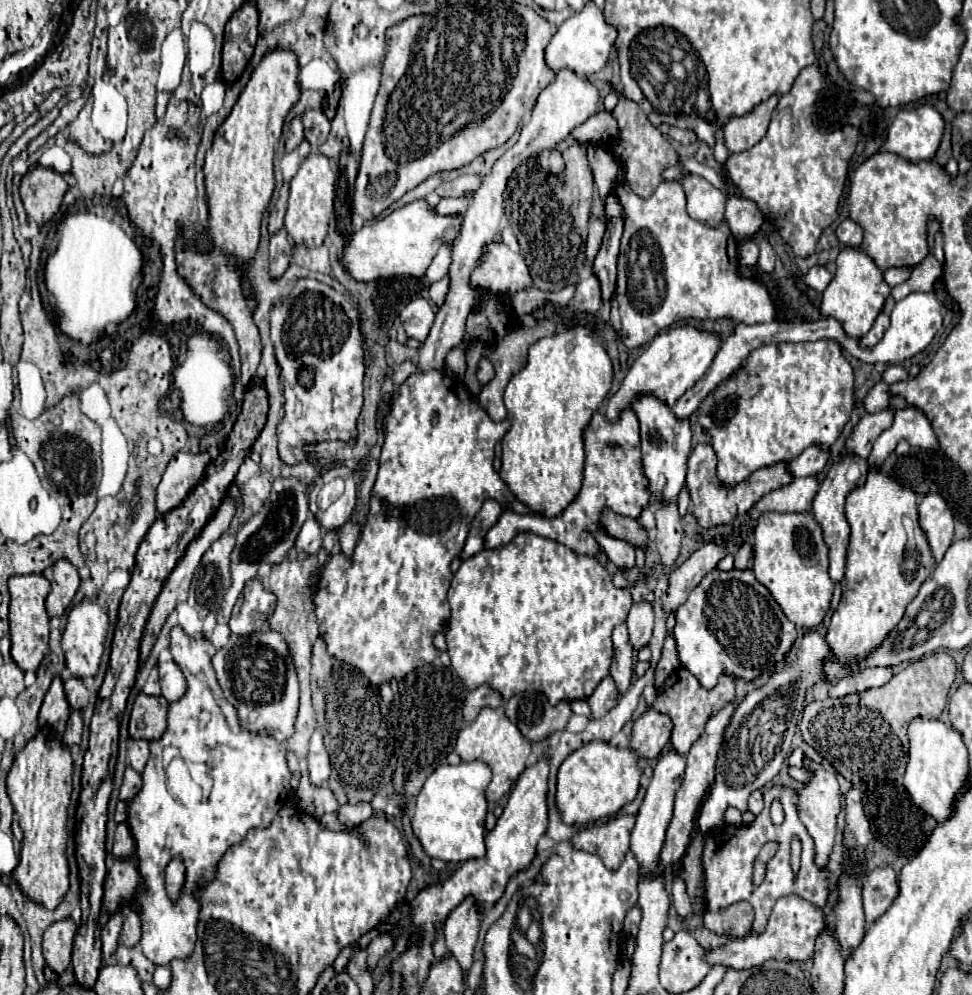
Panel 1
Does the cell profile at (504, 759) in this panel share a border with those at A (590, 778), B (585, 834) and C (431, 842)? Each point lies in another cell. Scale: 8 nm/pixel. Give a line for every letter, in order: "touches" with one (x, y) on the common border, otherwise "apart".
A: apart
B: apart
C: touches (491, 775)

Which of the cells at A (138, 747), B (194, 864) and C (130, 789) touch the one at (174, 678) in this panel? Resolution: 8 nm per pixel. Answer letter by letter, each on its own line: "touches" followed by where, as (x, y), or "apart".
A: apart
B: touches (183, 677)
C: apart

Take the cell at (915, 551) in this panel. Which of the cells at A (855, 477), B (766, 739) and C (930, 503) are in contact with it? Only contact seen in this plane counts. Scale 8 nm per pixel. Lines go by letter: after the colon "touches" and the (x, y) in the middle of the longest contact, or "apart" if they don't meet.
A: touches (849, 524)
B: touches (827, 660)
C: touches (924, 531)

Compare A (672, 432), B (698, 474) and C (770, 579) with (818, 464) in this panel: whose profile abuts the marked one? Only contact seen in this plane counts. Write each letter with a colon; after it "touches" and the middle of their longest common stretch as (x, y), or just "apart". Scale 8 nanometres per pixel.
A: apart
B: touches (787, 471)
C: apart

